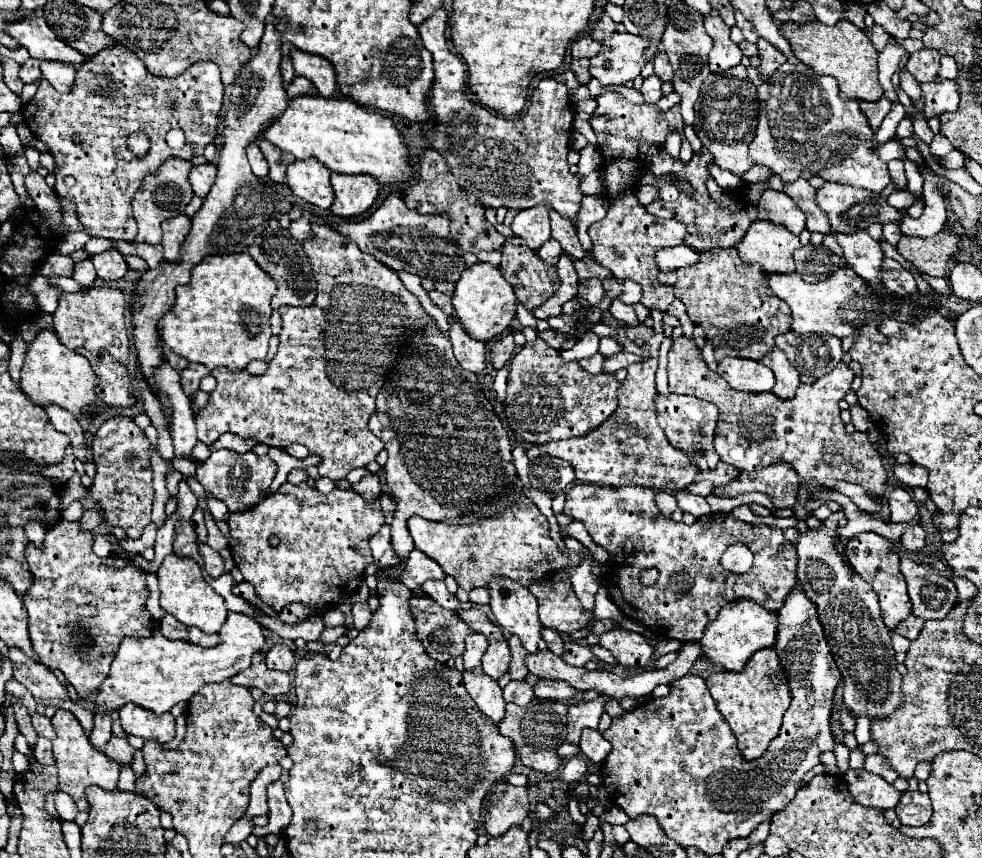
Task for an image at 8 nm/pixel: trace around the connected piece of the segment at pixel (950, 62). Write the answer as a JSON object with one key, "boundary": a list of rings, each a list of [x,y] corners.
{"boundary":[[[943,56],[941,58],[941,68],[937,72],[937,80],[935,82],[943,82],[943,80],[953,80],[957,76],[957,64],[953,58]]]}

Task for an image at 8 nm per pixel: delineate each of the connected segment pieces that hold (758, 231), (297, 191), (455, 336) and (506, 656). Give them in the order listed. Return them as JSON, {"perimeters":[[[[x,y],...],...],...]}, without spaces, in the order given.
{"perimeters":[[[[755,220],[737,246],[737,252],[741,260],[747,264],[759,264],[767,274],[789,274],[795,272],[793,250],[799,246],[799,238],[785,226]]],[[[315,158],[295,160],[287,166],[287,186],[297,198],[305,200],[307,204],[329,210],[335,200],[329,174],[331,172]]],[[[453,320],[451,324],[453,324],[453,328],[449,332],[449,340],[453,344],[453,354],[455,354],[457,362],[461,364],[461,368],[465,368],[473,374],[481,374],[487,366],[485,344],[473,340],[457,320]]],[[[491,640],[485,656],[483,656],[483,662],[481,662],[481,668],[483,672],[493,678],[493,680],[499,680],[507,668],[509,668],[509,662],[511,662],[511,652],[509,652],[509,646],[507,642],[497,642],[497,640]]]]}

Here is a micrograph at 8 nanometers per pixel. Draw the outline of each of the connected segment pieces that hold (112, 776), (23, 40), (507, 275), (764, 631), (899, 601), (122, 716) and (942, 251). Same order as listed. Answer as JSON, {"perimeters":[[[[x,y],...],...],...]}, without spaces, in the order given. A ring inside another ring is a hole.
{"perimeters":[[[[57,710],[55,716],[51,718],[51,724],[57,732],[57,738],[53,740],[53,754],[55,754],[55,760],[57,760],[55,766],[59,770],[59,790],[69,794],[75,800],[75,804],[81,812],[87,812],[89,802],[87,802],[87,796],[85,796],[85,788],[91,786],[91,784],[97,784],[105,790],[115,790],[121,766],[117,766],[117,762],[109,760],[103,752],[99,752],[97,748],[91,746],[91,742],[87,740],[81,724],[67,710]]],[[[25,18],[21,22],[9,22],[7,34],[11,34],[23,48],[29,50],[31,58],[37,60],[57,60],[75,68],[87,60],[81,52],[61,42],[47,26],[45,18]]],[[[511,236],[505,240],[505,244],[501,246],[501,256],[503,258],[501,258],[499,270],[503,278],[513,286],[517,302],[523,304],[527,310],[535,310],[555,294],[555,278],[559,278],[555,272],[555,266],[541,262],[537,252],[529,250],[529,246],[525,246],[525,242],[519,236]]],[[[741,598],[741,600],[729,602],[727,606],[723,606],[719,616],[707,628],[709,630],[705,630],[703,638],[699,640],[705,658],[723,666],[725,670],[739,672],[739,670],[743,670],[749,656],[753,656],[753,652],[775,646],[777,612],[765,610],[761,604],[753,602],[751,598]]],[[[863,532],[853,536],[847,542],[847,558],[853,566],[853,570],[867,582],[873,586],[873,590],[879,596],[879,604],[881,604],[881,614],[883,620],[887,624],[889,630],[893,630],[903,618],[907,618],[911,614],[911,602],[907,596],[907,586],[905,586],[905,578],[899,572],[899,554],[893,548],[893,542],[877,536],[873,532]]],[[[125,704],[119,710],[119,720],[127,734],[141,736],[143,740],[169,742],[175,738],[175,718],[169,712],[157,716],[137,704]]],[[[939,232],[925,240],[903,236],[897,244],[897,250],[905,260],[917,266],[919,272],[929,276],[945,276],[949,260],[963,242],[965,236],[959,236],[955,232]]]]}

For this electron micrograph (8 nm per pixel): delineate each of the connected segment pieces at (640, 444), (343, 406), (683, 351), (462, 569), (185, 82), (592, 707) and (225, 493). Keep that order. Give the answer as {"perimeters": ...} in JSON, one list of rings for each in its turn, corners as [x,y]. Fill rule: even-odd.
{"perimeters":[[[[651,312],[655,320],[655,334],[645,342],[643,350],[651,354],[649,360],[633,364],[627,368],[627,380],[617,390],[619,406],[613,412],[609,422],[603,422],[597,430],[589,432],[583,438],[569,438],[561,442],[549,442],[543,446],[529,446],[527,458],[537,456],[557,456],[573,466],[577,480],[585,484],[599,484],[599,486],[647,486],[655,490],[683,490],[687,488],[699,468],[691,462],[691,458],[671,446],[667,436],[657,424],[657,410],[655,410],[655,370],[657,370],[657,352],[663,340],[663,322],[661,312]]],[[[311,220],[311,230],[313,238],[305,242],[303,248],[313,266],[313,274],[317,276],[315,302],[305,308],[279,308],[283,320],[279,350],[269,362],[265,374],[251,376],[247,370],[233,372],[229,368],[213,370],[217,386],[211,392],[207,406],[197,416],[197,438],[211,446],[221,434],[233,432],[241,438],[257,438],[259,442],[275,448],[303,444],[309,452],[323,458],[319,464],[321,476],[343,480],[347,472],[363,468],[385,448],[385,444],[367,428],[367,420],[375,410],[375,396],[385,382],[387,370],[395,364],[401,346],[415,334],[415,328],[435,326],[435,322],[421,308],[419,300],[403,286],[397,272],[389,270],[371,254],[361,252],[355,242],[337,234],[337,230],[327,224]]],[[[679,336],[673,340],[673,346],[667,354],[669,358],[669,392],[673,394],[689,394],[697,396],[701,400],[709,400],[719,408],[719,420],[717,420],[717,430],[715,430],[715,440],[713,446],[719,454],[719,458],[737,470],[761,470],[765,466],[777,464],[777,462],[787,462],[793,466],[797,476],[801,478],[801,484],[807,486],[821,486],[821,490],[837,490],[837,482],[853,482],[861,484],[863,490],[869,496],[883,498],[885,494],[885,482],[887,482],[887,470],[883,466],[883,458],[875,450],[875,446],[869,442],[865,432],[855,432],[847,434],[843,428],[843,422],[839,418],[839,402],[845,398],[845,394],[851,390],[851,382],[855,378],[853,370],[845,362],[837,364],[835,370],[831,370],[827,376],[819,378],[815,384],[799,384],[797,394],[791,400],[781,400],[773,392],[761,392],[761,394],[749,394],[749,392],[739,392],[733,390],[719,374],[711,372],[703,358],[701,352],[695,348],[695,342],[691,338]]],[[[517,496],[509,508],[499,510],[499,518],[487,518],[475,526],[451,524],[451,522],[431,522],[419,516],[409,520],[409,532],[415,548],[433,558],[447,576],[455,578],[459,588],[471,592],[475,588],[487,586],[491,578],[509,578],[521,586],[537,582],[543,574],[551,570],[561,570],[565,566],[579,566],[583,552],[569,548],[559,548],[549,536],[549,522],[539,512],[539,508],[525,496]]],[[[115,44],[79,68],[77,82],[67,94],[57,92],[47,80],[41,80],[35,98],[23,106],[23,120],[55,158],[55,192],[75,202],[77,216],[85,230],[97,238],[133,242],[137,224],[131,214],[131,198],[139,190],[141,180],[157,172],[171,156],[185,160],[201,156],[205,146],[217,136],[221,102],[223,84],[219,80],[219,68],[213,62],[197,62],[185,70],[185,74],[161,78],[153,76],[125,46]],[[169,98],[185,98],[185,102],[193,106],[193,126],[197,126],[197,130],[193,130],[193,138],[185,138],[181,150],[171,150],[165,142],[165,134],[171,128],[183,128],[189,110],[185,110],[185,106],[165,106]],[[139,130],[151,140],[151,150],[143,158],[135,158],[125,144],[127,136]],[[75,136],[79,136],[79,144],[73,144]]],[[[597,696],[595,700],[589,702],[575,702],[569,706],[569,714],[567,714],[567,742],[571,744],[579,744],[581,738],[581,730],[583,728],[597,728],[599,726],[599,718],[605,712],[605,704],[607,704],[609,696]]],[[[215,450],[211,456],[197,466],[197,480],[215,498],[227,504],[231,512],[243,512],[261,500],[261,494],[269,488],[277,472],[275,462],[269,456],[257,456],[255,452],[237,454],[233,450]]]]}

